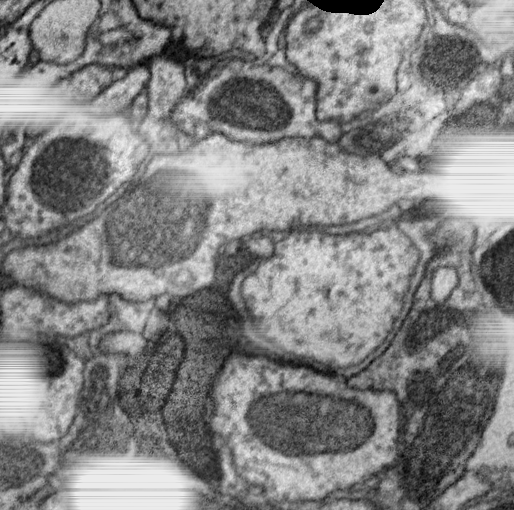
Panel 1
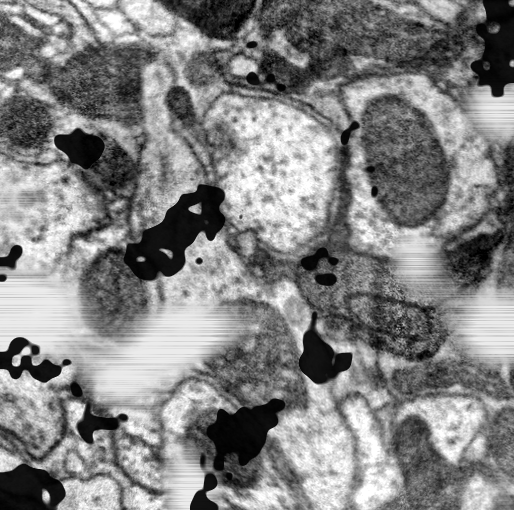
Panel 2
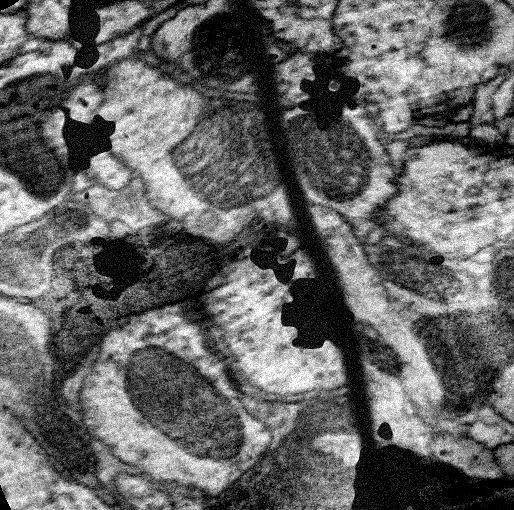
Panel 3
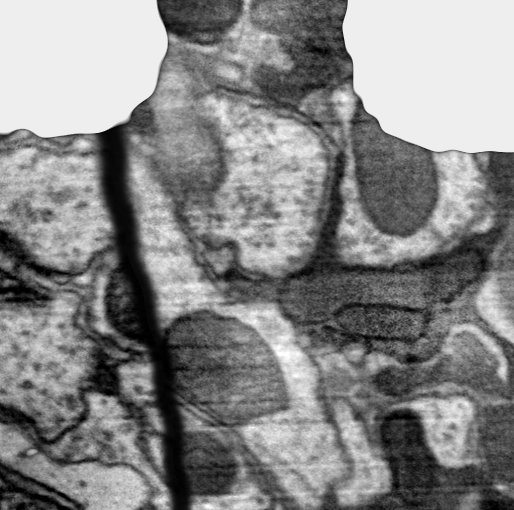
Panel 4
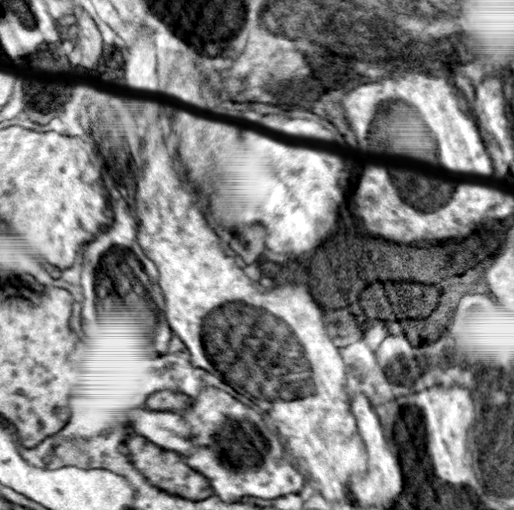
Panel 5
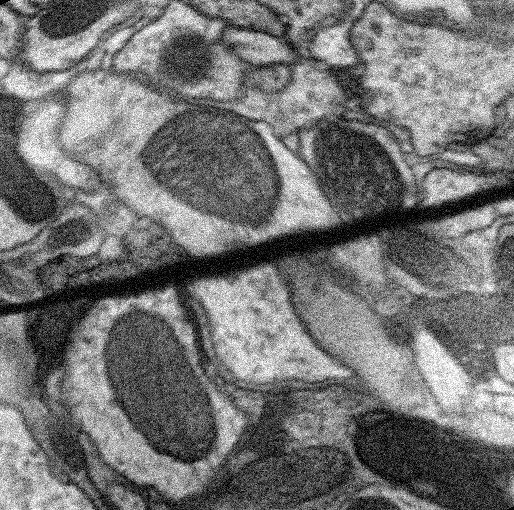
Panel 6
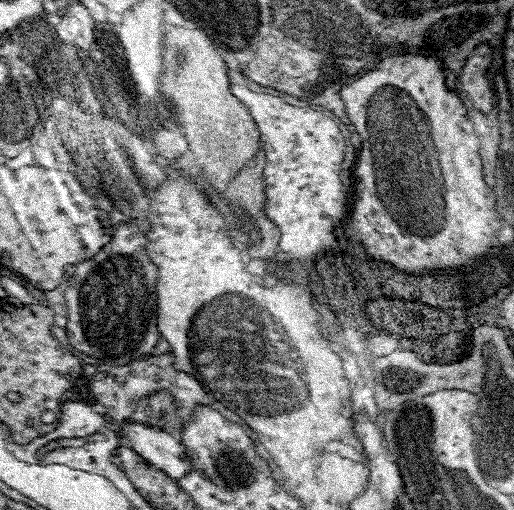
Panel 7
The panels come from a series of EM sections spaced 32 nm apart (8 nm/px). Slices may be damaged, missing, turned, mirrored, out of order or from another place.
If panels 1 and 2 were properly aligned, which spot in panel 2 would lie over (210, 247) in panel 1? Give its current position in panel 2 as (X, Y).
(262, 291)

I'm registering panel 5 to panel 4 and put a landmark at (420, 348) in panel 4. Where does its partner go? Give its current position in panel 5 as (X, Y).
(431, 326)

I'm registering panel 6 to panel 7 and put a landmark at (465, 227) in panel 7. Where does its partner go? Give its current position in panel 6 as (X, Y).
(87, 370)

